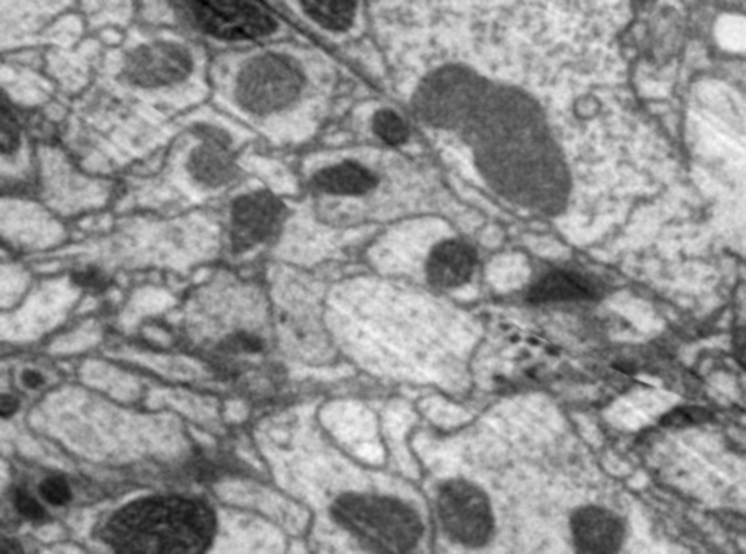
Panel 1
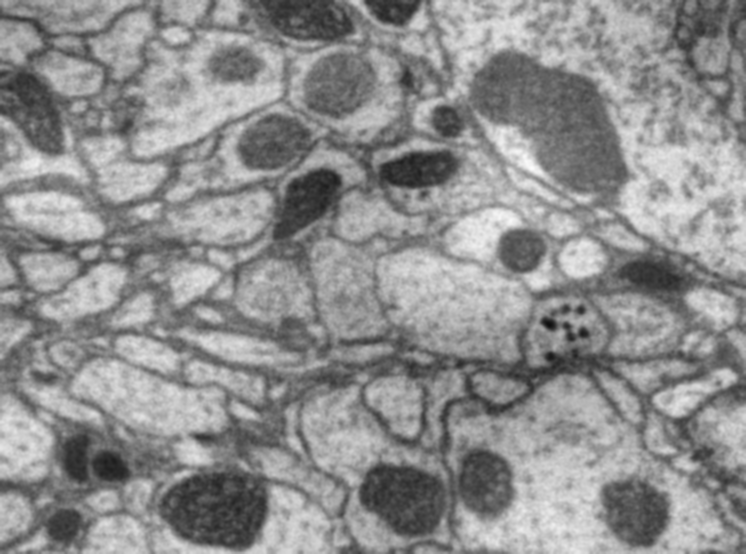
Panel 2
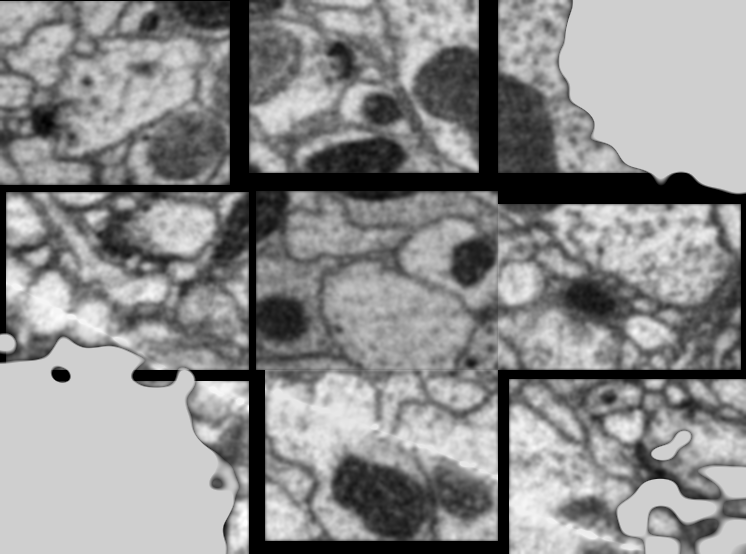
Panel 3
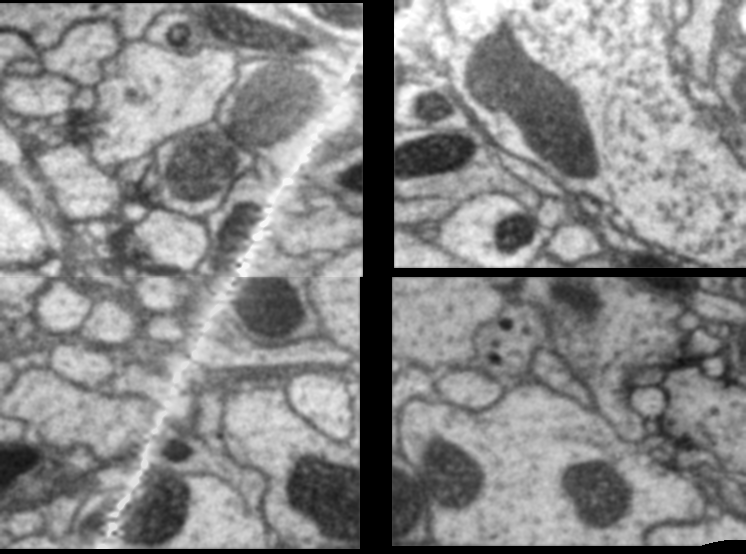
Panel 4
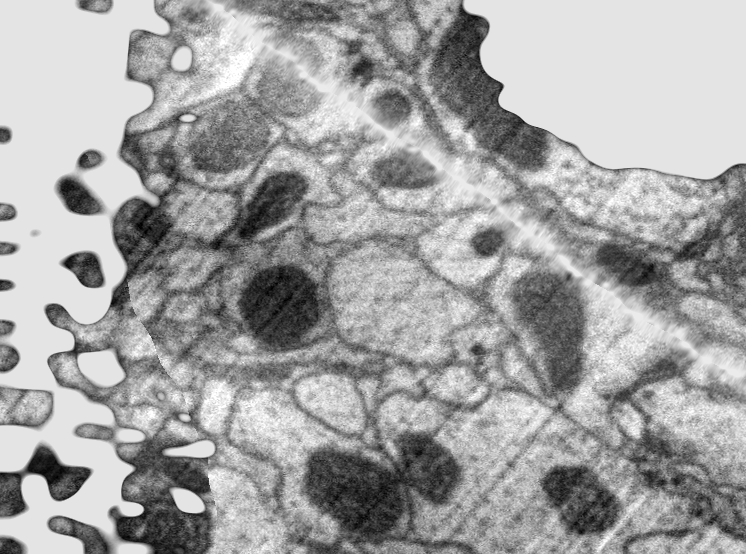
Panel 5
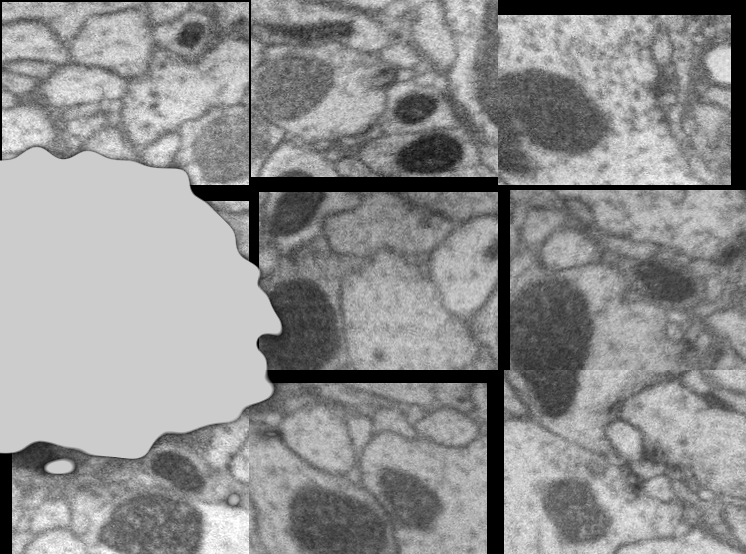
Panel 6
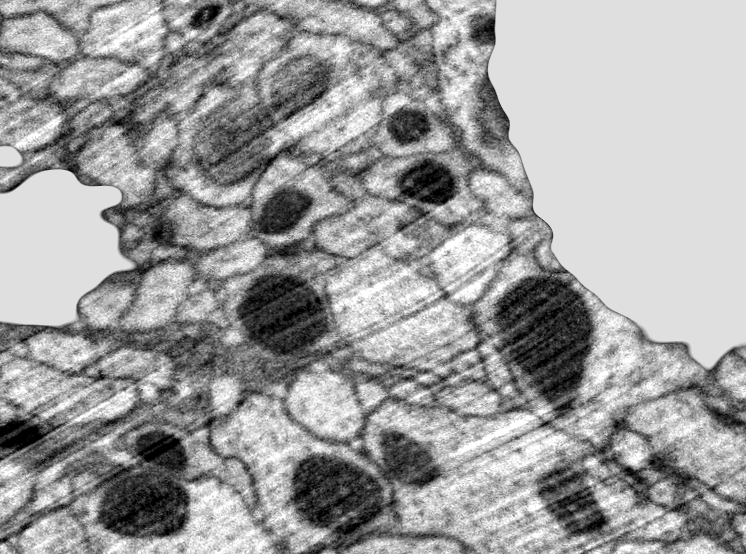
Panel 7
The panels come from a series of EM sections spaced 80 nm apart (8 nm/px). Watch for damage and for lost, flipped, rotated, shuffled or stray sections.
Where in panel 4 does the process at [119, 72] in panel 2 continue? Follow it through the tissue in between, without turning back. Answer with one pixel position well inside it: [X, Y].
[79, 57]

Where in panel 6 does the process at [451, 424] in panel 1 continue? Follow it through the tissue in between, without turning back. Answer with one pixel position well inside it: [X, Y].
[448, 427]

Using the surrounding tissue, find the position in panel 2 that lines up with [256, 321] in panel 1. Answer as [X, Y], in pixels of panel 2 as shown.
[307, 300]

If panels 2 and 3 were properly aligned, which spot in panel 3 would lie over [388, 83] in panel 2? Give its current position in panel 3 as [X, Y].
[311, 62]

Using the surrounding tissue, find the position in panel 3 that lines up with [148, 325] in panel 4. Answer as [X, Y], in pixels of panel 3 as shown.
[146, 322]

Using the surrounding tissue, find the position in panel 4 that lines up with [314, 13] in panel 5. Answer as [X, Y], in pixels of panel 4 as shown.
[315, 47]

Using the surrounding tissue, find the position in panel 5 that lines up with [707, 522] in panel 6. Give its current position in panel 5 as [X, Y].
[719, 512]

